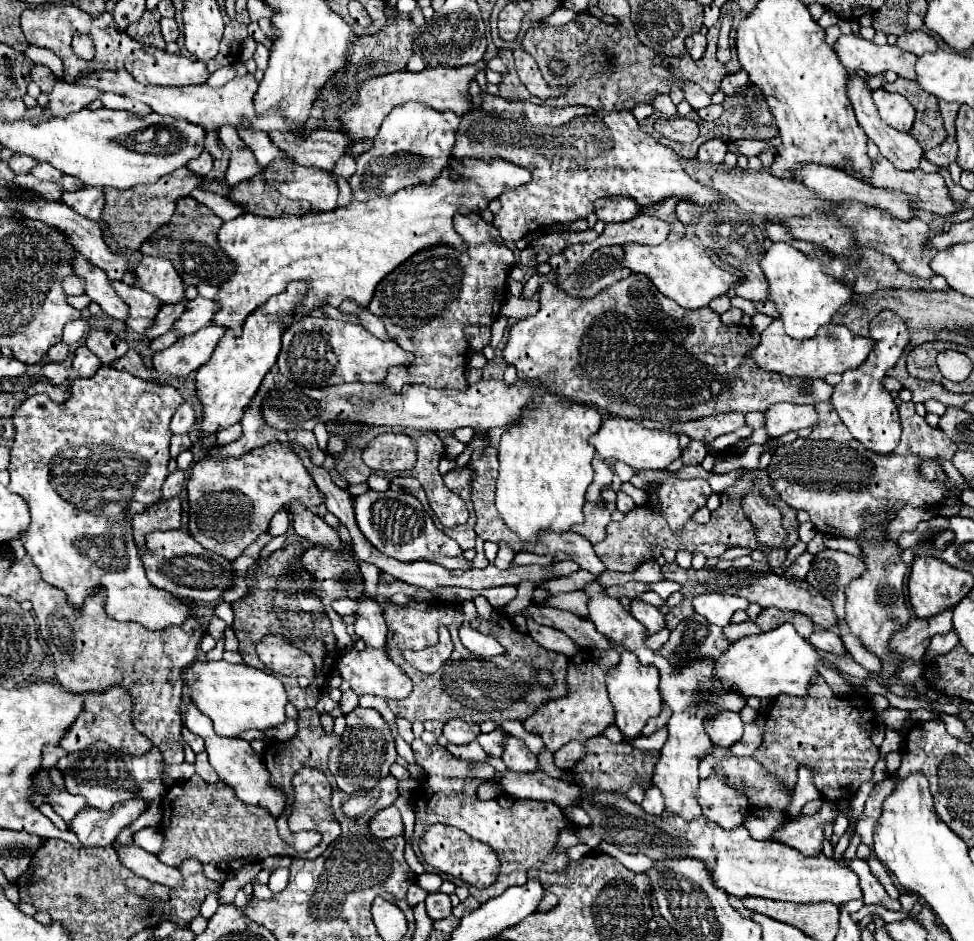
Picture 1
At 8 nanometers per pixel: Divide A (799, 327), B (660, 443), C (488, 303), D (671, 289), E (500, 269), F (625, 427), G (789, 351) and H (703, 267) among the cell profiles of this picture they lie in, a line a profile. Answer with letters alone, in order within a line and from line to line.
A
B F
C E
D H
G

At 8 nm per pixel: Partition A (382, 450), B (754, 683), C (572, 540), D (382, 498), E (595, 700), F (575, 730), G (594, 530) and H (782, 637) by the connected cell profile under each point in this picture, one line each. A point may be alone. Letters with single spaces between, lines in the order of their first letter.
A
B H
C
D
E F
G

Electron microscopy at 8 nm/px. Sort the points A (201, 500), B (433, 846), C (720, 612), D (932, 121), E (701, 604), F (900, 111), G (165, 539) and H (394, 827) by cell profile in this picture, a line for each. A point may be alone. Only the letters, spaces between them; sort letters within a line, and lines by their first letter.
A
B
C E
D
F
G
H

